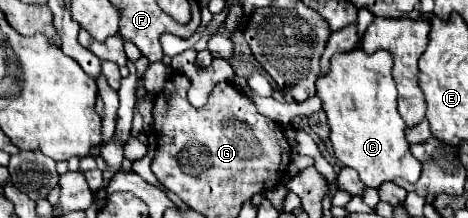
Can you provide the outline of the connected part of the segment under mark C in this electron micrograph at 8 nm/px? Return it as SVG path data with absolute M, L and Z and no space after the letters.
M353 49L347 53L333 55L329 61L329 71L325 75L319 75L315 83L317 95L323 101L323 111L331 127L329 139L331 139L335 157L345 167L355 169L361 181L373 189L377 189L383 181L393 181L395 177L403 177L415 183L421 175L421 163L411 155L409 143L405 139L407 125L397 111L397 87L391 77L391 67L393 67L393 55L389 51L375 51L369 55L363 49Z

